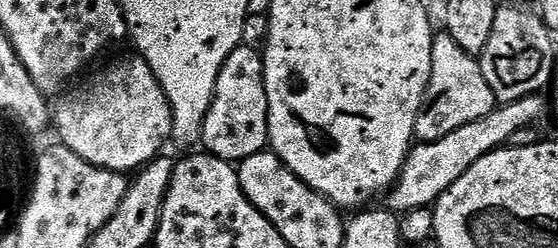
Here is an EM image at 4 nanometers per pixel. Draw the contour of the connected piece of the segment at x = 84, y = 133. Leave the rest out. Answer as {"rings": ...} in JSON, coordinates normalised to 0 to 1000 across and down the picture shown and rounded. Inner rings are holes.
{"rings":[[[237,230],[192,270],[183,298],[170,302],[133,379],[118,375],[108,399],[111,411],[99,427],[99,524],[102,508],[102,540],[109,552],[104,556],[108,585],[127,597],[127,613],[185,685],[251,690],[297,601],[296,569],[305,569],[310,532],[310,440],[303,431],[303,407],[278,290],[271,290],[258,234]]]}

